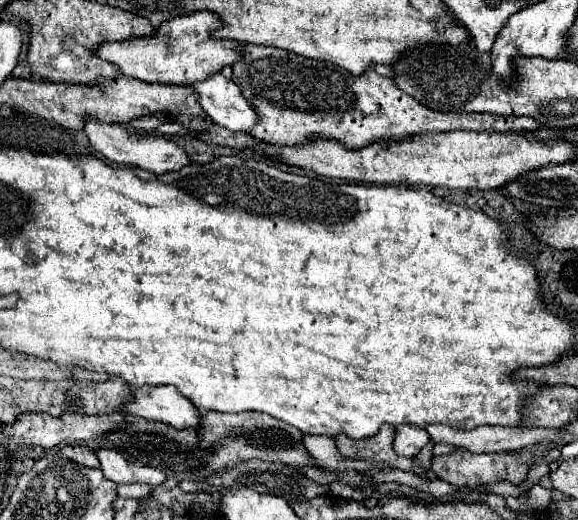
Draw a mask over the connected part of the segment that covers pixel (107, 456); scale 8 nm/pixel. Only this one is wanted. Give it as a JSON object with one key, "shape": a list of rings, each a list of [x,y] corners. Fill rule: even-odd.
{"shape":[[[111,448],[97,450],[97,458],[101,462],[103,474],[109,480],[113,480],[115,484],[137,484],[139,482],[139,484],[159,486],[165,482],[165,472],[161,472],[157,468],[127,464],[127,460]]]}

